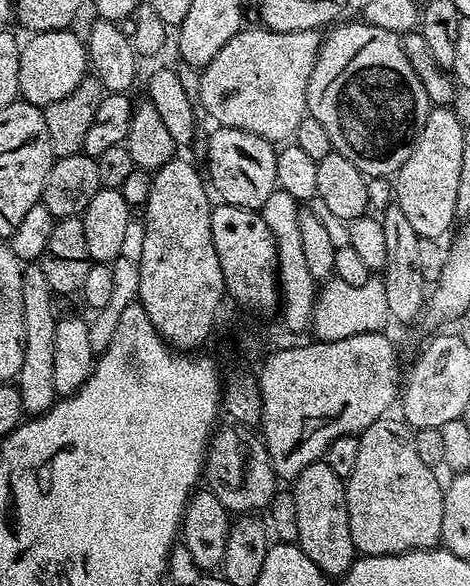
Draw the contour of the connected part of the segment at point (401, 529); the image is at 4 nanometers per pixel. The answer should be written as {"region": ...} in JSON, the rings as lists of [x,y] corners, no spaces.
{"region":[[[384,417],[373,421],[358,434],[357,466],[347,478],[347,512],[349,533],[360,556],[404,555],[406,551],[426,551],[440,546],[441,509],[443,508],[444,484],[439,483],[436,472],[417,453],[415,431],[402,418]]]}

